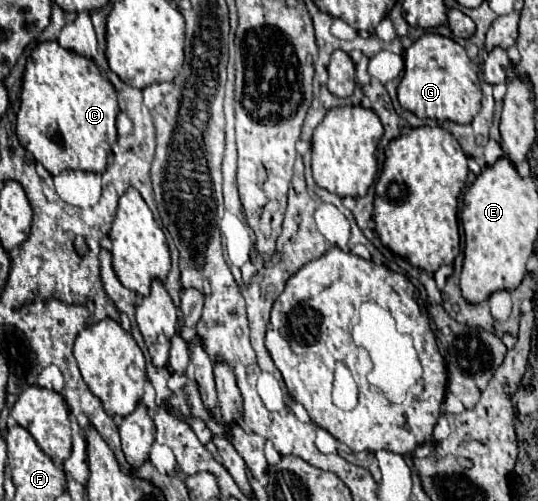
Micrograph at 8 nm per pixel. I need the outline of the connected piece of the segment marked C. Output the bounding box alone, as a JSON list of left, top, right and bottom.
[17,41,119,175]

